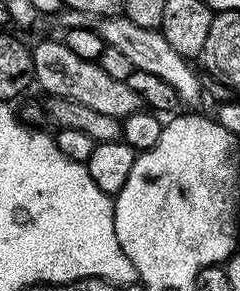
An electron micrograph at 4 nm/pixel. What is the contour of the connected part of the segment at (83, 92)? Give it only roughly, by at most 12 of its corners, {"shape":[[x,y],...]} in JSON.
{"shape":[[34,45],[34,83],[119,121],[144,107],[127,81],[73,54]]}

